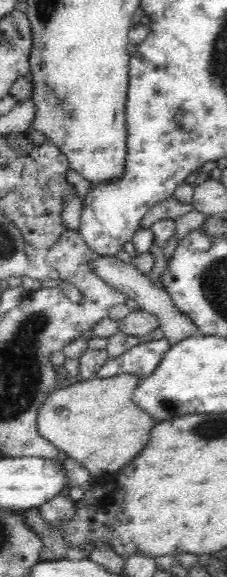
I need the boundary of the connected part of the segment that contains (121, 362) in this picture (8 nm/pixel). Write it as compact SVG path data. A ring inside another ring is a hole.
M164 338L159 341L141 342L125 350L119 357L109 358L95 373L95 377L105 379L119 374L133 374L138 377L151 375L169 347L169 341Z

